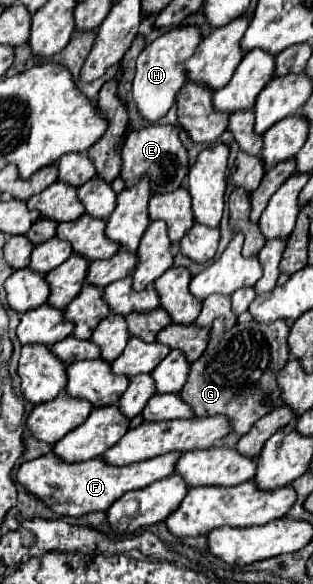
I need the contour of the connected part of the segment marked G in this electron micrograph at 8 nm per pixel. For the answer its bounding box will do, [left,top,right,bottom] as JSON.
[180,319,288,435]

